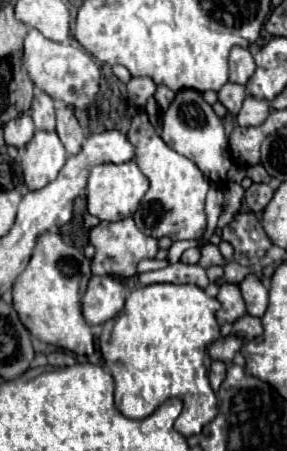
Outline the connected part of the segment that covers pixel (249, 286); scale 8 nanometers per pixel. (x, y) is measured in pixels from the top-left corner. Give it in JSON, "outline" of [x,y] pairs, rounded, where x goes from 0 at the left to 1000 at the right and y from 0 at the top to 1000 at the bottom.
{"outline":[[[868,608],[868,612],[854,612],[854,621],[833,630],[833,639],[840,639],[840,652],[847,652],[847,661],[854,661],[861,692],[868,692],[875,701],[909,705],[909,701],[923,696],[923,687],[930,687],[930,674],[937,674],[930,639],[916,634],[916,625],[909,625],[895,612]]]}

